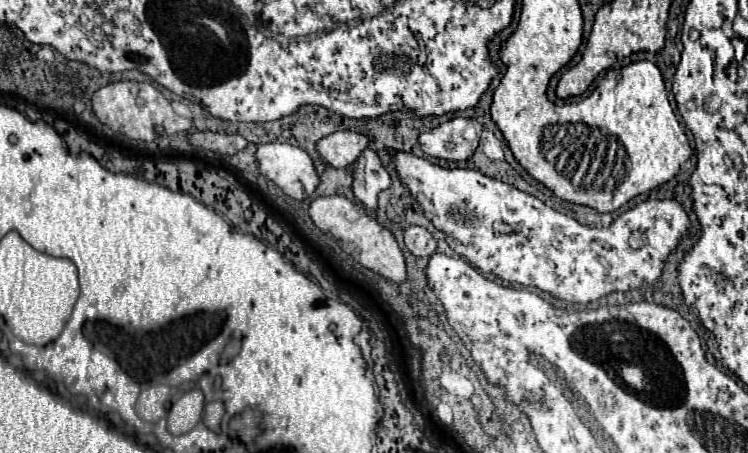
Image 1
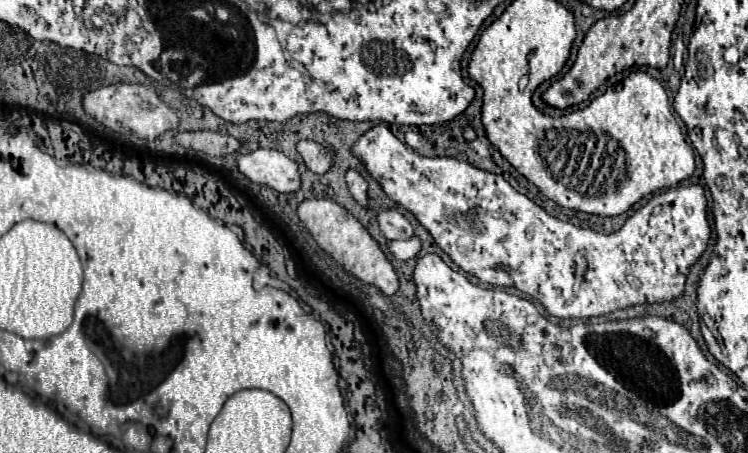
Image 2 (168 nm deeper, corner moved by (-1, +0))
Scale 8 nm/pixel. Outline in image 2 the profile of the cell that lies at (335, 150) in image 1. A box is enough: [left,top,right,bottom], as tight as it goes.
[297,141,331,175]

